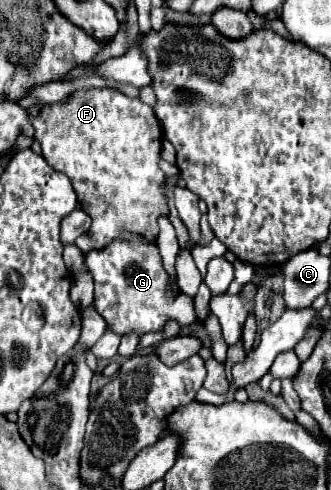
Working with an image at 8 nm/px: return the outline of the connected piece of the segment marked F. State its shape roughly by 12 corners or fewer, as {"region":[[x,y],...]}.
{"region":[[83,89],[35,118],[103,248],[169,208],[151,106]]}

